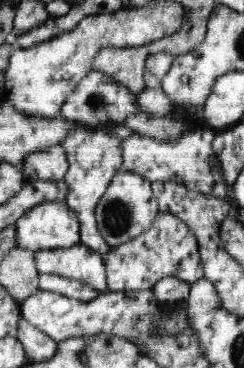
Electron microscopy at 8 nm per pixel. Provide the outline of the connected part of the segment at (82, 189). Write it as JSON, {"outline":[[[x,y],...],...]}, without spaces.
{"outline":[[[74,127],[58,143],[66,152],[69,163],[69,168],[63,179],[67,187],[65,201],[67,207],[70,207],[70,210],[74,211],[78,218],[81,243],[94,250],[96,254],[100,254],[104,260],[108,258],[112,246],[102,238],[101,231],[98,230],[95,210],[114,175],[122,170],[121,141],[100,130],[84,130]]]}

